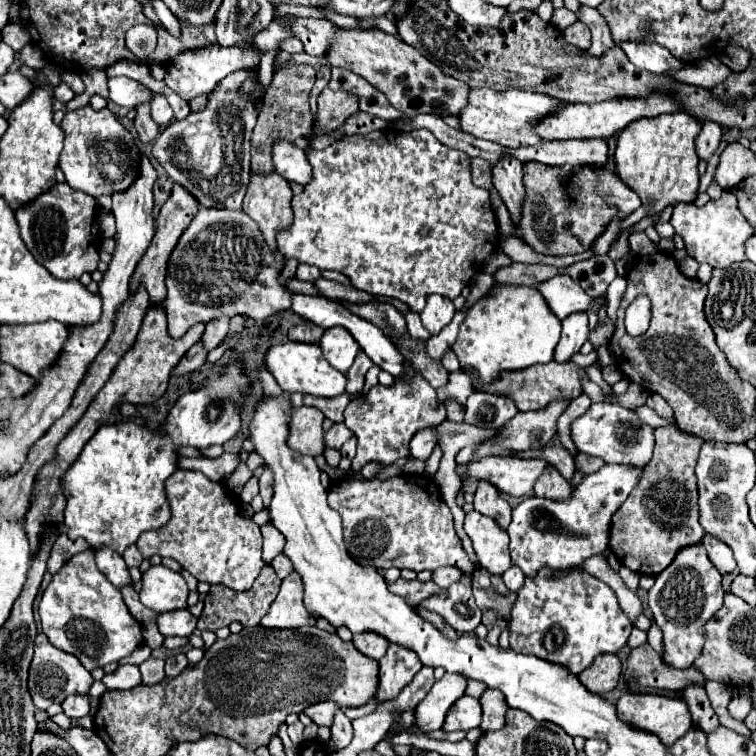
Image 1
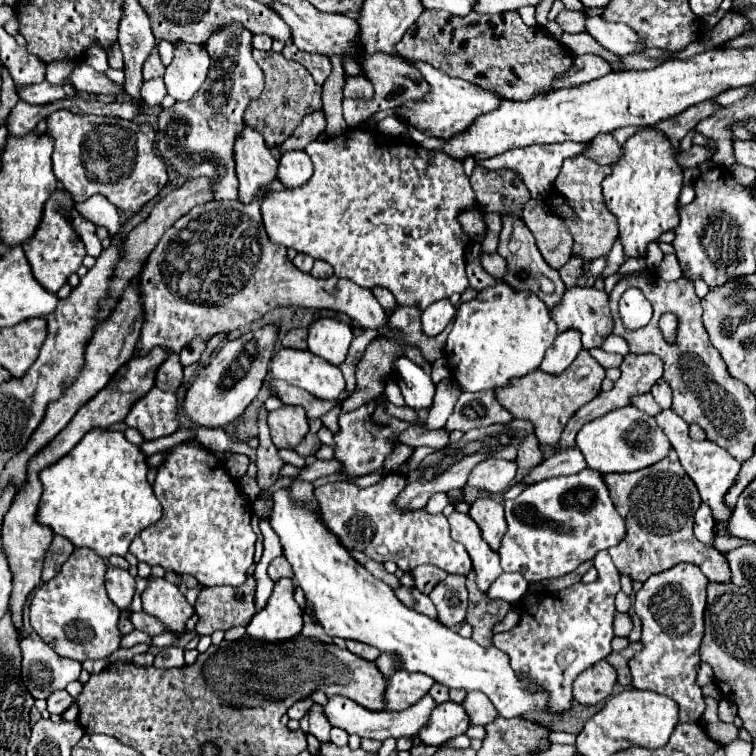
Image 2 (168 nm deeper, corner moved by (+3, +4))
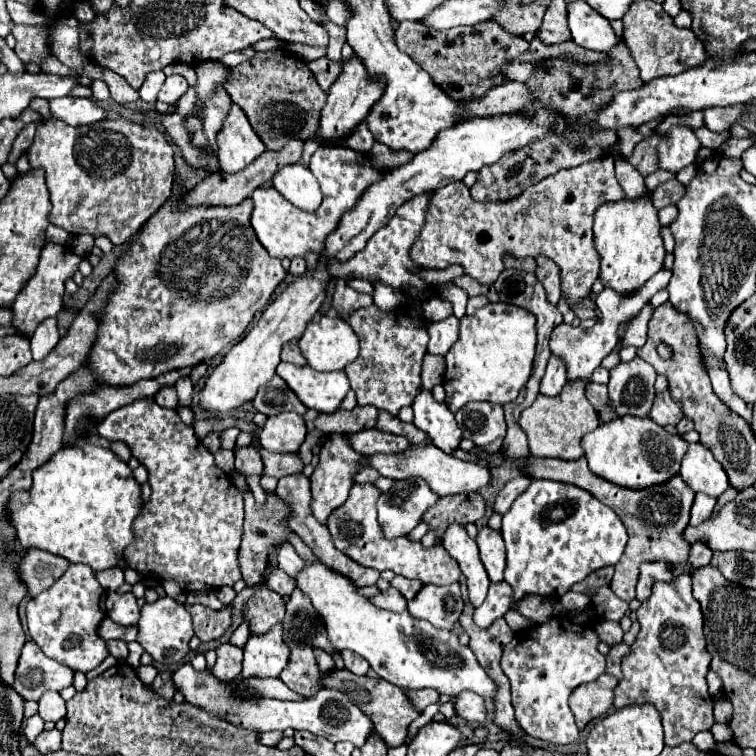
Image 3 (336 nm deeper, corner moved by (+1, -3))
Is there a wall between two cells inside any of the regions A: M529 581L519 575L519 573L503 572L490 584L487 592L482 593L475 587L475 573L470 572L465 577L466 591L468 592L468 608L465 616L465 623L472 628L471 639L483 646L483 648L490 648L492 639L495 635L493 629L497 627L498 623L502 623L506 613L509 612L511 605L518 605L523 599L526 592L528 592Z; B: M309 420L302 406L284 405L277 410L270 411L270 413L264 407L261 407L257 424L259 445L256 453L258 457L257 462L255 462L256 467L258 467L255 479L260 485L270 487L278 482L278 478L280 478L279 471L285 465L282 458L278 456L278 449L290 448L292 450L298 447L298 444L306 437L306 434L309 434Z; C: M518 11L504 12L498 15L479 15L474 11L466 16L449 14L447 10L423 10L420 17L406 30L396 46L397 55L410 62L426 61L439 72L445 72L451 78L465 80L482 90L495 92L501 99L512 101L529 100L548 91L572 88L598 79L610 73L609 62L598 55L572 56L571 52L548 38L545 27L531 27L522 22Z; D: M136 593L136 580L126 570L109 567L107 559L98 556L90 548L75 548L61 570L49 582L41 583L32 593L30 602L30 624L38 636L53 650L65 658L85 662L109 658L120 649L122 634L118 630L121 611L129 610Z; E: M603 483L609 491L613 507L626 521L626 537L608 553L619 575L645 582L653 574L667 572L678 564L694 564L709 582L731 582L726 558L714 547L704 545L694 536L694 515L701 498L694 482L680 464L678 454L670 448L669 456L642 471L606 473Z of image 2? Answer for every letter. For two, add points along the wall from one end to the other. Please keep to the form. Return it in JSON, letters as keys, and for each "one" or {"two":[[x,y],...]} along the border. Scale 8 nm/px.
{"A":{"two":[[485,593],[488,598],[503,599],[511,604]]},"B":{"two":[[269,413],[266,416],[266,422],[270,439],[278,448]]},"C":{"two":[[575,57],[568,69],[551,85],[553,89]]},"D":{"two":[[109,567],[104,575],[104,588],[109,600],[120,611]]},"E":"one"}

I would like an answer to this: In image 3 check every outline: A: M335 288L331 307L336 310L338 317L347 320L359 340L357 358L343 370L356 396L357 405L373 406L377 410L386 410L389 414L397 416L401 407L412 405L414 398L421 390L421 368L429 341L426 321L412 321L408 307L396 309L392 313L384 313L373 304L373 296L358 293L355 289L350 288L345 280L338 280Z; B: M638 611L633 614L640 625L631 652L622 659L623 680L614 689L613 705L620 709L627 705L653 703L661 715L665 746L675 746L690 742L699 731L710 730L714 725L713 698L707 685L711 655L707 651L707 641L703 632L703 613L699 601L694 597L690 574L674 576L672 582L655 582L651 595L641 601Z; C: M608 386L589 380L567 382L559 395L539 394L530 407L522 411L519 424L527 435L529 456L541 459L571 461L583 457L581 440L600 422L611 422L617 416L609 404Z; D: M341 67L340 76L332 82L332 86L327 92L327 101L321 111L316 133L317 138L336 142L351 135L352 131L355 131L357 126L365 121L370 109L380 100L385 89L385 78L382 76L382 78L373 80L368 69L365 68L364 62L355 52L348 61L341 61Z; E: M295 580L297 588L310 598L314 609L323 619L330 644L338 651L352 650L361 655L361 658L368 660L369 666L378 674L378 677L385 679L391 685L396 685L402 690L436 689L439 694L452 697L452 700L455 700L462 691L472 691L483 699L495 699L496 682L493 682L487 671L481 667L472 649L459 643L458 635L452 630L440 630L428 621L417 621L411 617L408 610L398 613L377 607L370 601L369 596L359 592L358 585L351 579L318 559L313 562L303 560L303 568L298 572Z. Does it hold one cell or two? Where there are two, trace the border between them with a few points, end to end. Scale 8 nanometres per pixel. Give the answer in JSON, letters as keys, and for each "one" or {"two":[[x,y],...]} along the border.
{"A":{"two":[[373,304],[354,311],[347,319]]},"B":"one","C":{"two":[[590,381],[585,386],[585,397],[600,421]]},"D":"one","E":"one"}

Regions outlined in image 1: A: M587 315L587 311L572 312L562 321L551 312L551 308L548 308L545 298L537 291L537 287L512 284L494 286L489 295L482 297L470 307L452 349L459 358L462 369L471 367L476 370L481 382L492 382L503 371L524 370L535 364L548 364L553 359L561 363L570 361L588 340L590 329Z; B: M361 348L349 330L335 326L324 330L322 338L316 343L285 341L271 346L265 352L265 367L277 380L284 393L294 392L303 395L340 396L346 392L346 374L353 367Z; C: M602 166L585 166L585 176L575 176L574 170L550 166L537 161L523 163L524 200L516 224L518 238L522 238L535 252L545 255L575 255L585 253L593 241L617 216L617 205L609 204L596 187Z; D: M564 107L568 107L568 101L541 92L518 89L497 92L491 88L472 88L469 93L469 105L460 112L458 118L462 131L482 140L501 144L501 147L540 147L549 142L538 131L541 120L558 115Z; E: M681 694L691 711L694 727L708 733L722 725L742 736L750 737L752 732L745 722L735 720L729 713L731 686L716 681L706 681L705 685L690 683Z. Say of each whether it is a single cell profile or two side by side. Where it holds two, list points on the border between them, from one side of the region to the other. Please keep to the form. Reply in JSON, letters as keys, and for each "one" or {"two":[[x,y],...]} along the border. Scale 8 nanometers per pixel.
{"A":{"two":[[562,321],[558,340],[554,358]]},"B":{"two":[[318,342],[322,355],[345,375]]},"C":"one","D":"one","E":{"two":[[705,685],[704,690],[720,724]]}}

